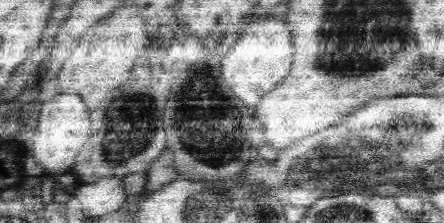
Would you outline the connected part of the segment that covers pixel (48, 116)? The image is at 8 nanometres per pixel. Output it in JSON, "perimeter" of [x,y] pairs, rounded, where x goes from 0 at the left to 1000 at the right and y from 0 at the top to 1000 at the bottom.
{"perimeter":[[[126,426],[117,453],[99,462],[86,529],[79,534],[79,570],[72,578],[77,596],[77,632],[72,659],[63,668],[77,709],[77,722],[99,749],[104,771],[151,776],[160,771],[167,731],[171,731],[171,695],[180,686],[180,659],[187,659],[198,614],[198,507],[194,480],[185,462],[180,435],[167,426]]]}

